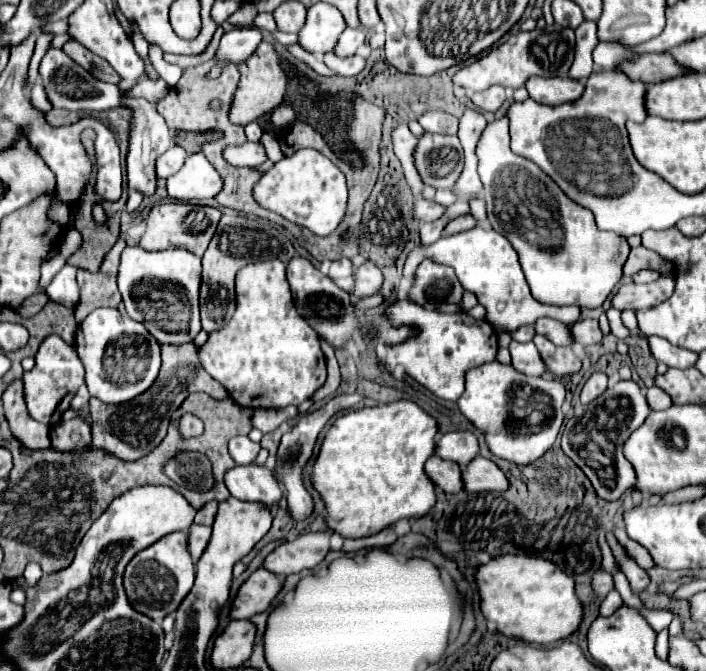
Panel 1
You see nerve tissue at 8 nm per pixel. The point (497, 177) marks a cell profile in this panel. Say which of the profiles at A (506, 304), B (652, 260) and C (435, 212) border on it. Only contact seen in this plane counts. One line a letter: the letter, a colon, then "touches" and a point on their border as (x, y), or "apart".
A: touches (523, 273)
B: touches (624, 264)
C: apart

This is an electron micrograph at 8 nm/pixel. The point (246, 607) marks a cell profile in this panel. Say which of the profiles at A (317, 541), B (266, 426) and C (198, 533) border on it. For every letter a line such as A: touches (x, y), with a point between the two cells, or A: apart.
A: touches (273, 572)
B: apart
C: apart

